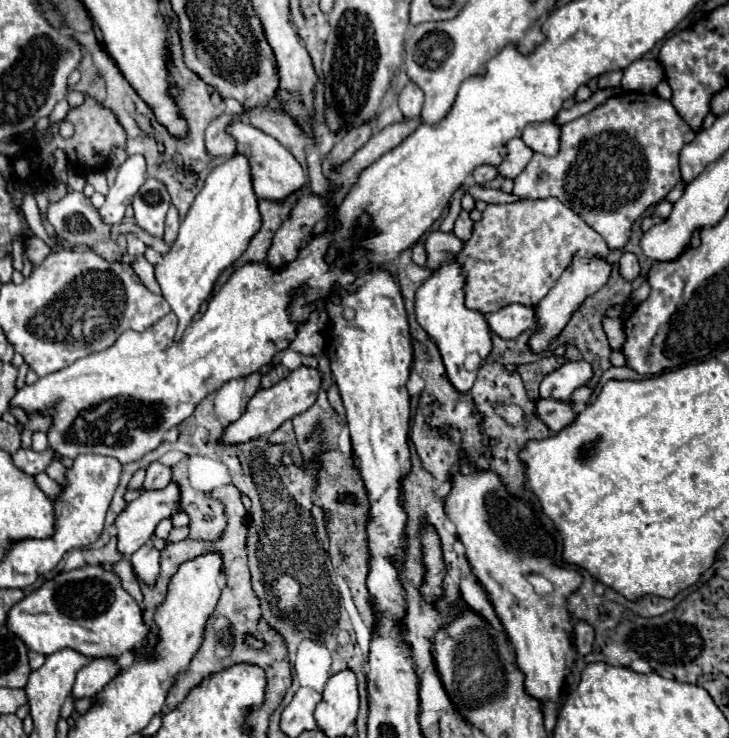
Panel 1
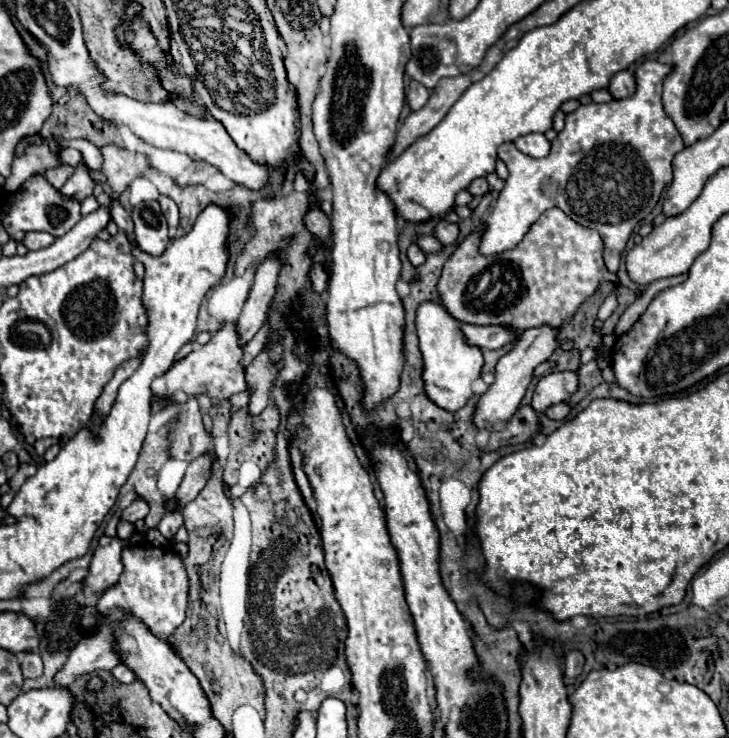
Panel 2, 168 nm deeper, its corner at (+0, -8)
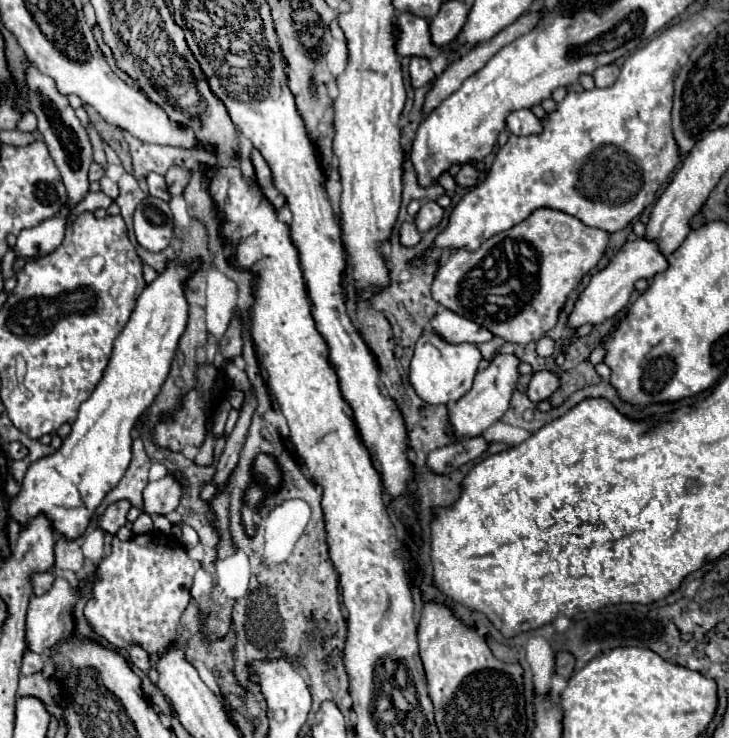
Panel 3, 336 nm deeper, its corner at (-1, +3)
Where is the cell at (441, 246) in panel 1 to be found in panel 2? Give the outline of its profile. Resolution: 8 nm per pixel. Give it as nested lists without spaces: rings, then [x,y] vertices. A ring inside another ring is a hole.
[[[418,235],[416,243],[418,243],[418,247],[420,247],[424,253],[436,253],[436,251],[442,249],[442,245],[438,243],[438,239],[434,239],[432,235]]]

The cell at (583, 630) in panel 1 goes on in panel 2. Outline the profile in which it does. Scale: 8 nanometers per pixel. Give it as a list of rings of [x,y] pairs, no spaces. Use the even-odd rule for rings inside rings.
[[[570,651],[564,657],[564,677],[566,679],[574,679],[582,673],[582,665],[584,665],[584,655],[580,651]]]

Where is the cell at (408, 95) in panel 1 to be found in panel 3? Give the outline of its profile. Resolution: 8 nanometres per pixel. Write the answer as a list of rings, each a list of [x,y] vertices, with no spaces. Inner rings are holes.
[[[411,58],[409,74],[411,74],[413,88],[421,88],[421,86],[429,84],[435,78],[435,74],[433,74],[433,70],[429,66],[429,60],[425,60],[425,58]]]

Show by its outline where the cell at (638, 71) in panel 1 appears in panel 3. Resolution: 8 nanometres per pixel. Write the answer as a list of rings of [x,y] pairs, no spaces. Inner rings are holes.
[[[607,64],[607,66],[599,66],[595,72],[593,72],[593,78],[595,78],[595,86],[597,88],[609,88],[615,84],[619,76],[619,66],[617,64]]]

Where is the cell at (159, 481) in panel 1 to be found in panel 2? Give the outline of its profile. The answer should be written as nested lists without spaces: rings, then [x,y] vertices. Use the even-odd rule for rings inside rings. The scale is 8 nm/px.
[[[136,499],[132,505],[128,505],[126,509],[122,509],[120,519],[122,519],[122,521],[128,521],[128,523],[136,523],[136,521],[144,519],[146,513],[148,513],[148,505],[146,505],[144,501]]]

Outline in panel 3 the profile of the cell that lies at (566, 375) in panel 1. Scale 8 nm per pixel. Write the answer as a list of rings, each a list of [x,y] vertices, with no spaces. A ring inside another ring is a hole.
[[[541,370],[535,372],[531,382],[529,382],[529,390],[527,396],[531,402],[541,402],[551,398],[553,392],[557,392],[561,386],[561,378],[557,372],[549,372],[549,370]]]

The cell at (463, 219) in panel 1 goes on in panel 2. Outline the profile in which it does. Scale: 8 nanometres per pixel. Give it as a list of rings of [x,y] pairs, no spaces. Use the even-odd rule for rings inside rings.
[[[440,219],[434,227],[434,237],[442,243],[442,245],[452,245],[458,239],[458,225],[448,223],[444,219]]]

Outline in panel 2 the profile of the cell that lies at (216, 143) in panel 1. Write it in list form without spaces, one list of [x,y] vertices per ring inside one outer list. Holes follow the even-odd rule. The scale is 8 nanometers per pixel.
[[[192,161],[190,167],[188,167],[180,177],[176,177],[174,181],[176,181],[176,185],[180,185],[180,187],[202,185],[202,183],[206,183],[206,179],[208,179],[210,175],[214,175],[216,171],[218,171],[216,167],[212,167],[212,165],[204,163],[204,161]]]

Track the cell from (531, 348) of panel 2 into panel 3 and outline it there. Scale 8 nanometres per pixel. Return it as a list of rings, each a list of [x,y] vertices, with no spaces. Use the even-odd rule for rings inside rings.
[[[497,354],[489,368],[479,370],[473,380],[473,388],[449,408],[449,420],[453,424],[453,434],[457,440],[473,438],[485,432],[491,424],[501,420],[501,416],[507,412],[513,392],[517,390],[519,382],[519,358],[515,354]]]

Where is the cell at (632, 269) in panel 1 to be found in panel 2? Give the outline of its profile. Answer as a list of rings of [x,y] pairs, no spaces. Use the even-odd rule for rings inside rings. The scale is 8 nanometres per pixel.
[[[548,209],[540,215],[536,223],[528,229],[524,239],[510,251],[502,251],[498,255],[480,255],[478,253],[478,231],[470,233],[450,255],[442,269],[442,277],[438,283],[440,303],[446,305],[446,311],[462,323],[472,325],[508,325],[520,337],[530,327],[548,325],[552,329],[560,329],[566,325],[576,309],[596,291],[598,283],[604,279],[612,279],[616,284],[618,277],[606,269],[603,259],[604,244],[598,231],[588,229],[572,221],[560,209]]]

